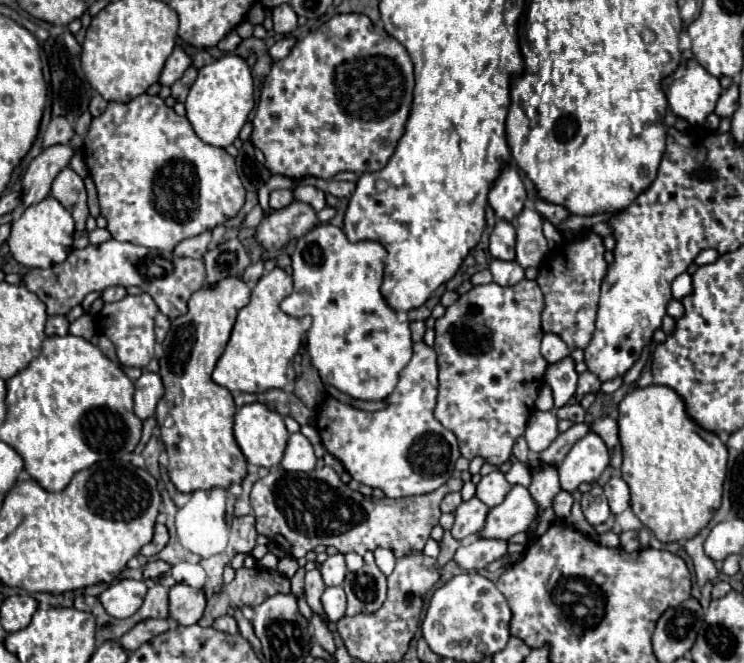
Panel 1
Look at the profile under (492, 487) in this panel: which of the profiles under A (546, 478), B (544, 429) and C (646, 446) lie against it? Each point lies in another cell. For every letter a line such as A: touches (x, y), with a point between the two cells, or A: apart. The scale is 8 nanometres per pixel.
A: apart
B: apart
C: apart

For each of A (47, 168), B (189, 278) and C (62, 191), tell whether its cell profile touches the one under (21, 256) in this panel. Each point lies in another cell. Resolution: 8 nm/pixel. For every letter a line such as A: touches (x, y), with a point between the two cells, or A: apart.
A: touches (37, 201)
B: touches (53, 265)
C: touches (66, 209)

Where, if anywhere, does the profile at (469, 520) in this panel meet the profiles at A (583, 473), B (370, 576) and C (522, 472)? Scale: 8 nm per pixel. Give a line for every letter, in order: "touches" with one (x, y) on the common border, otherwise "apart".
A: apart
B: apart
C: apart

